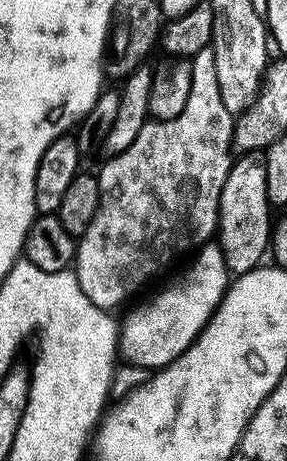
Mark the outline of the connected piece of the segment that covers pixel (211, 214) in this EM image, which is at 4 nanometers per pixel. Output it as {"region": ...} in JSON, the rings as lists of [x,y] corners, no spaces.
{"region":[[[212,48],[204,49],[199,51],[199,55],[191,58],[191,95],[187,95],[187,107],[183,107],[183,115],[179,115],[170,121],[146,123],[139,131],[135,143],[131,143],[131,147],[127,147],[127,151],[106,160],[106,165],[102,167],[101,173],[99,172],[97,177],[99,191],[101,192],[99,207],[95,211],[95,219],[91,219],[91,227],[87,227],[85,234],[77,241],[77,255],[75,258],[75,272],[79,287],[83,291],[83,295],[87,295],[87,299],[91,299],[91,303],[95,303],[95,307],[113,311],[113,308],[120,301],[127,300],[140,285],[147,284],[172,259],[173,253],[183,252],[192,241],[195,243],[194,246],[200,247],[216,234],[219,199],[223,195],[223,183],[227,183],[227,175],[231,164],[229,153],[231,154],[234,120],[234,114],[229,113],[227,107],[223,107],[223,95],[219,95],[219,75],[215,75],[215,55],[213,50]]]}

